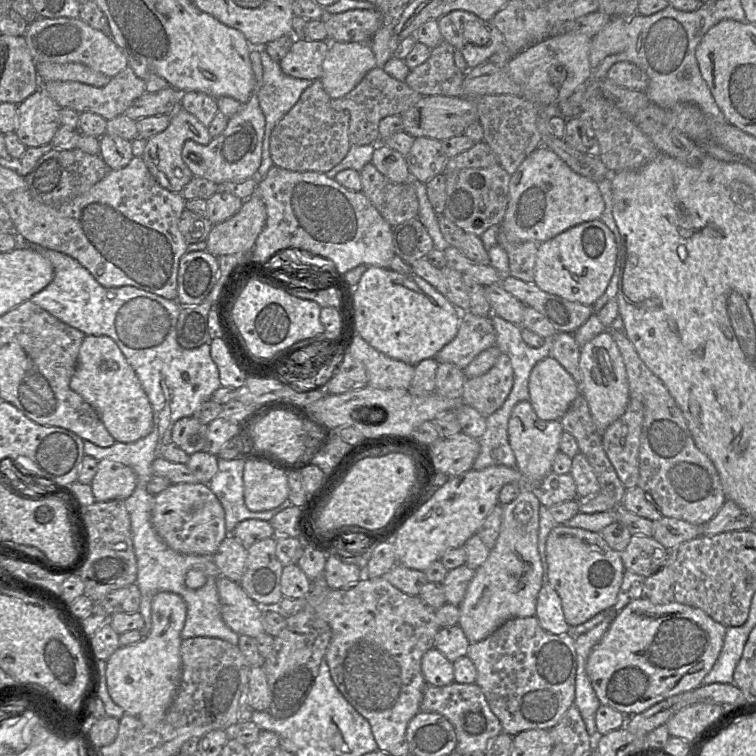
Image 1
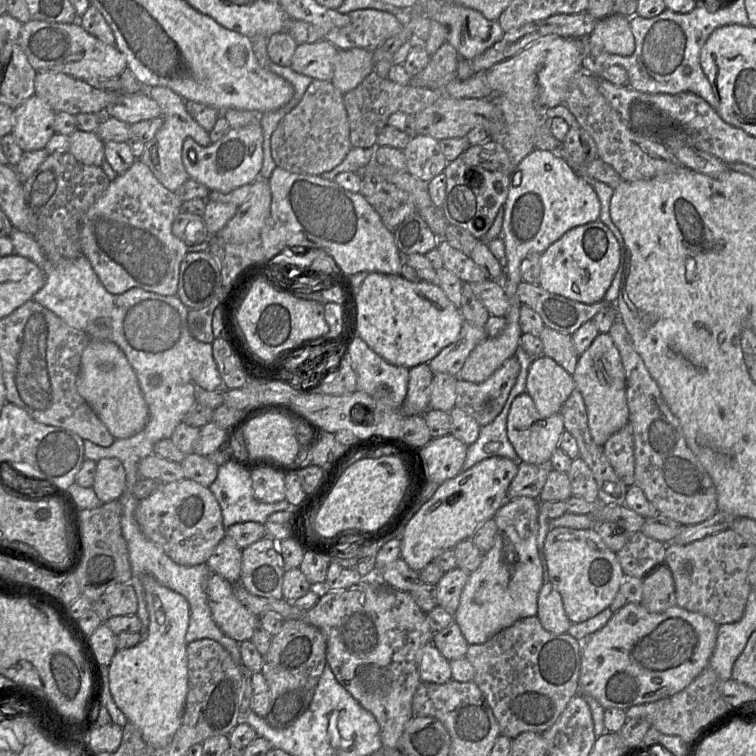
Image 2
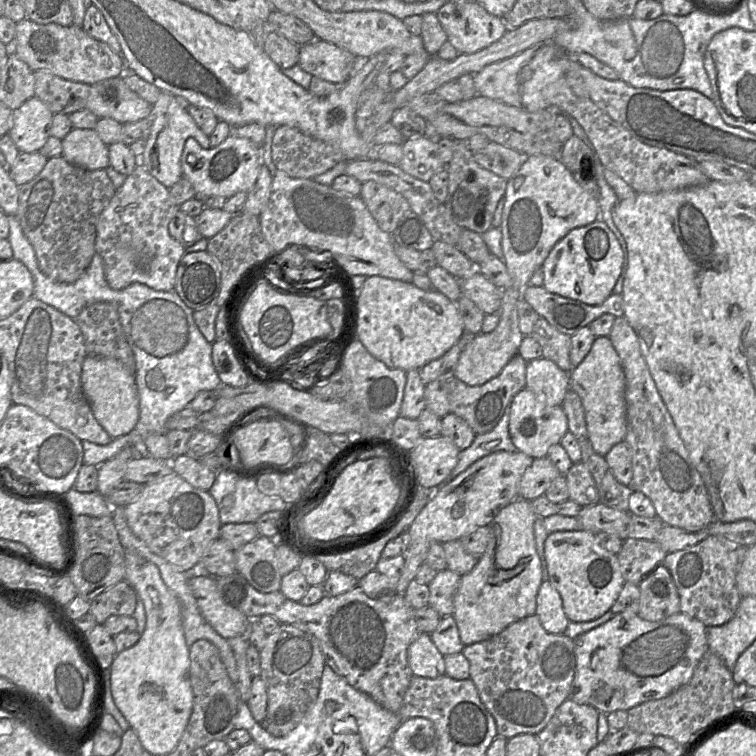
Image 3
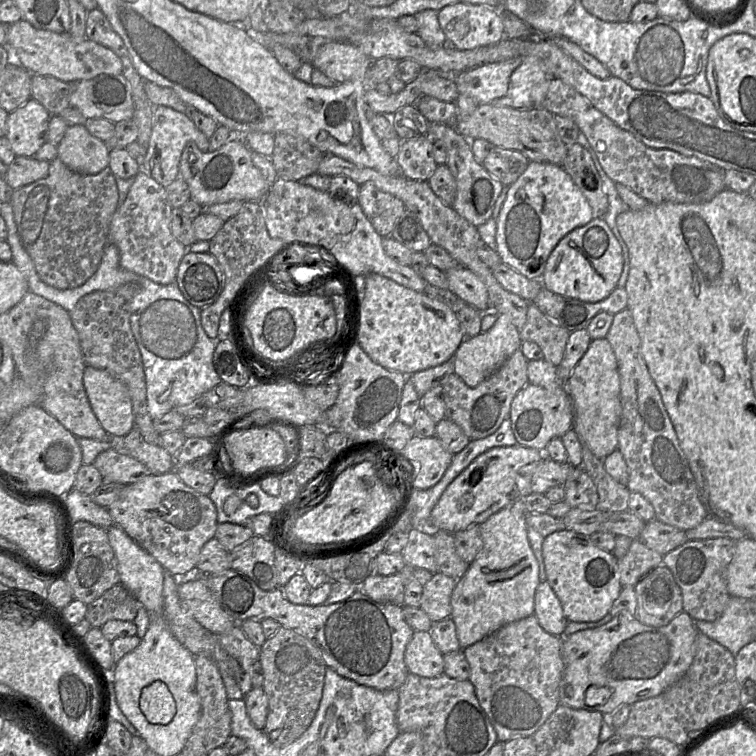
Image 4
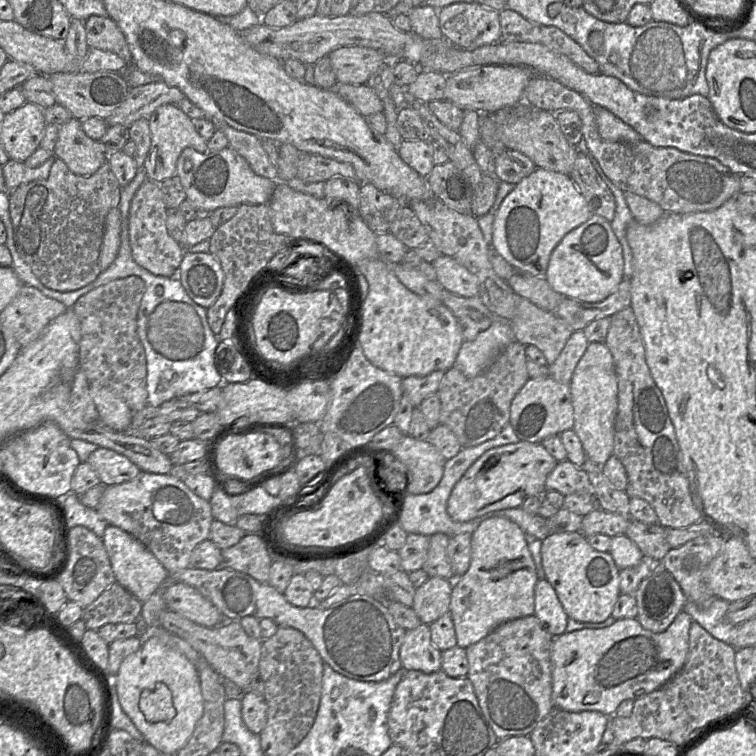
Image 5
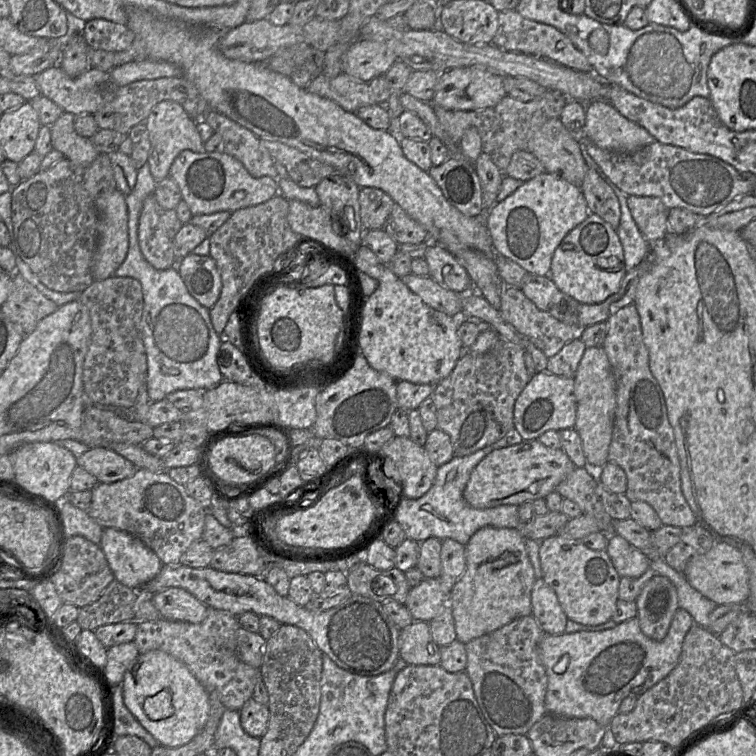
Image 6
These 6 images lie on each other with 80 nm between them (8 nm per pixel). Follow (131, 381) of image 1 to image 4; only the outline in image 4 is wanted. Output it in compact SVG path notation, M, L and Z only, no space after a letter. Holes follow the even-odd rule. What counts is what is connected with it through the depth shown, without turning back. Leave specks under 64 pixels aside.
M86 366L83 385L96 418L110 437L123 437L133 429L131 399L122 382L105 370Z

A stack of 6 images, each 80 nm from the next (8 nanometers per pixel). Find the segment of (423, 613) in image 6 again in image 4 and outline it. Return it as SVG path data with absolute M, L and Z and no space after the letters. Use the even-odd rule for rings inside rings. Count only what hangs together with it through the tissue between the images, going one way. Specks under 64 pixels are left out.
M433 573L423 586L420 608L433 623L451 617L451 595L456 580L442 573Z

